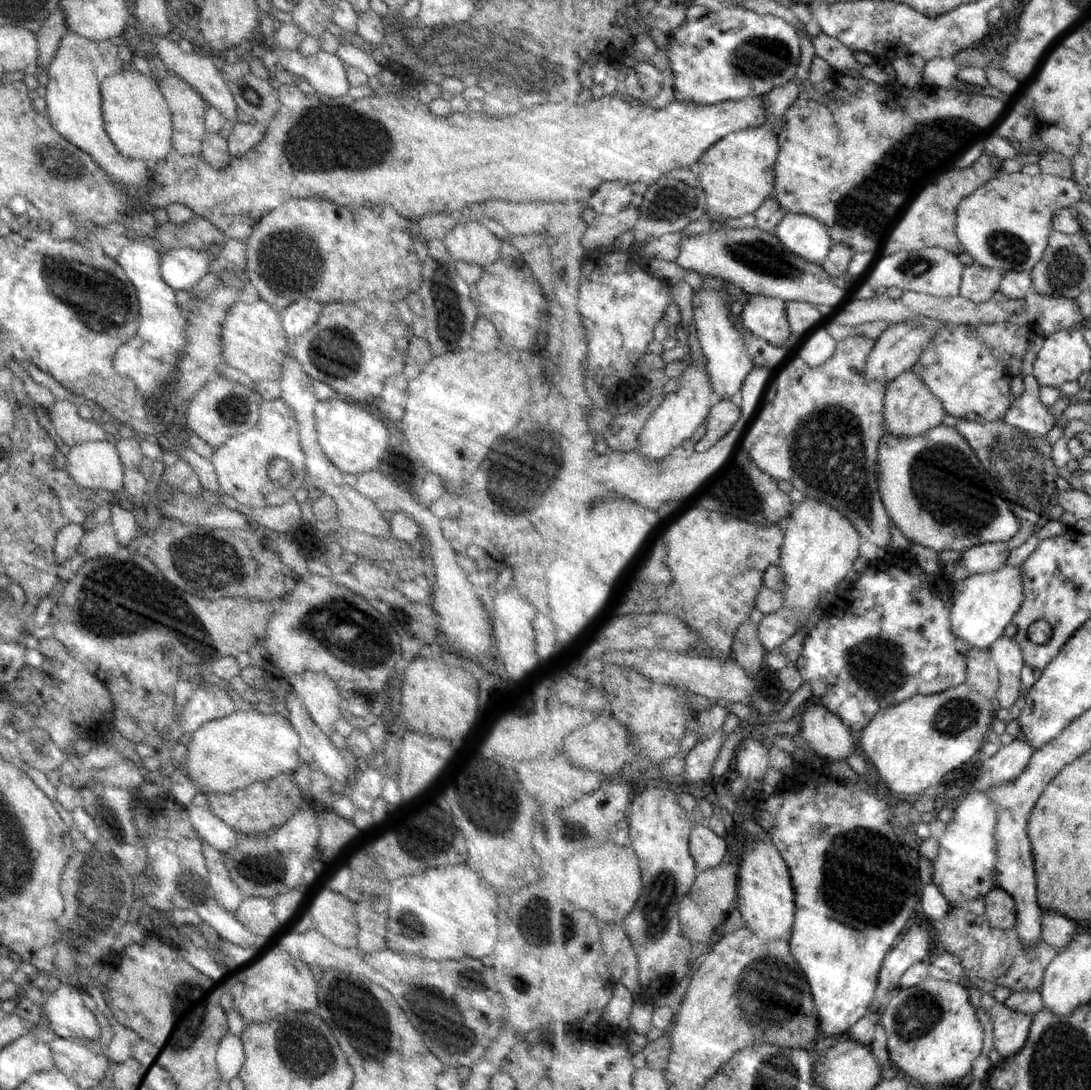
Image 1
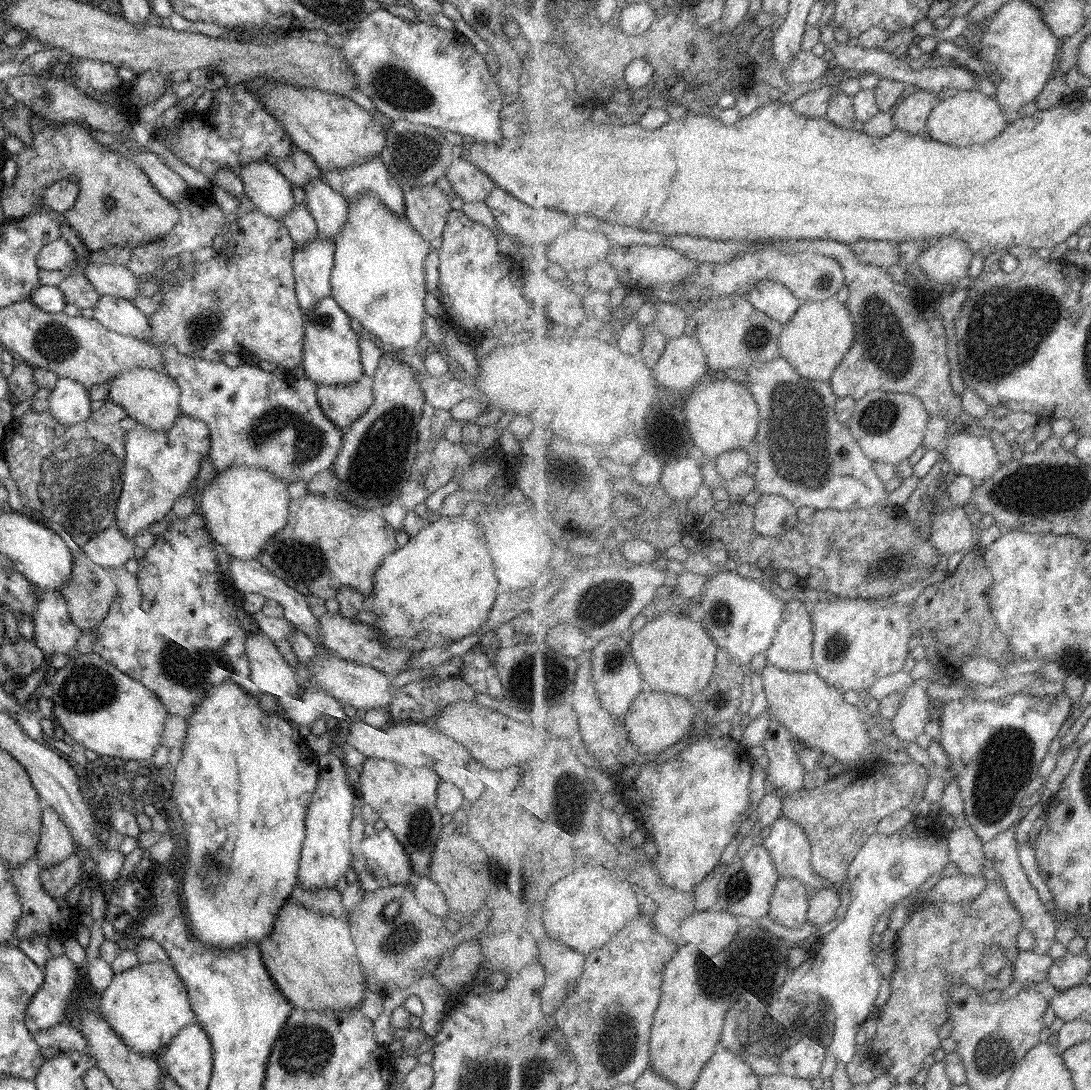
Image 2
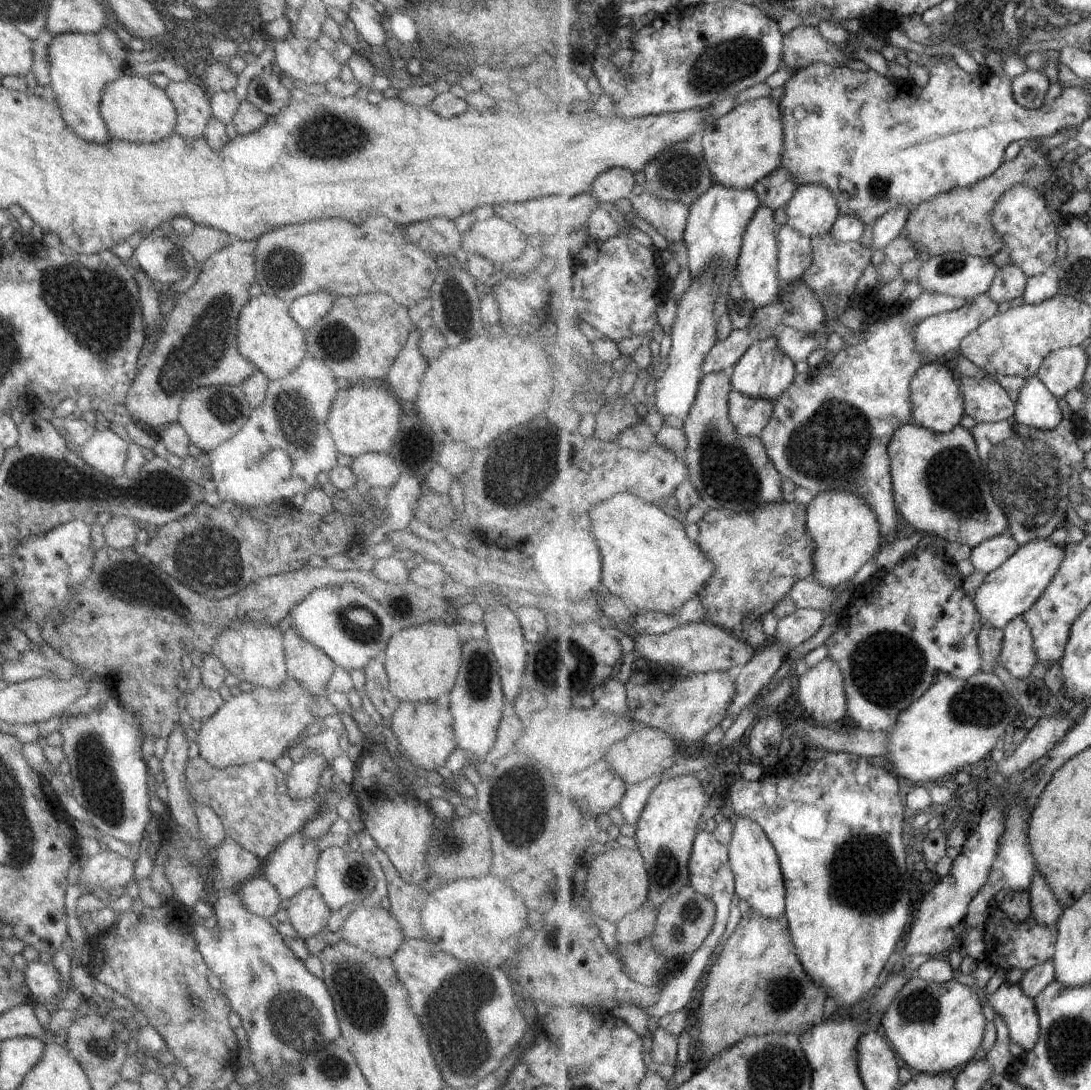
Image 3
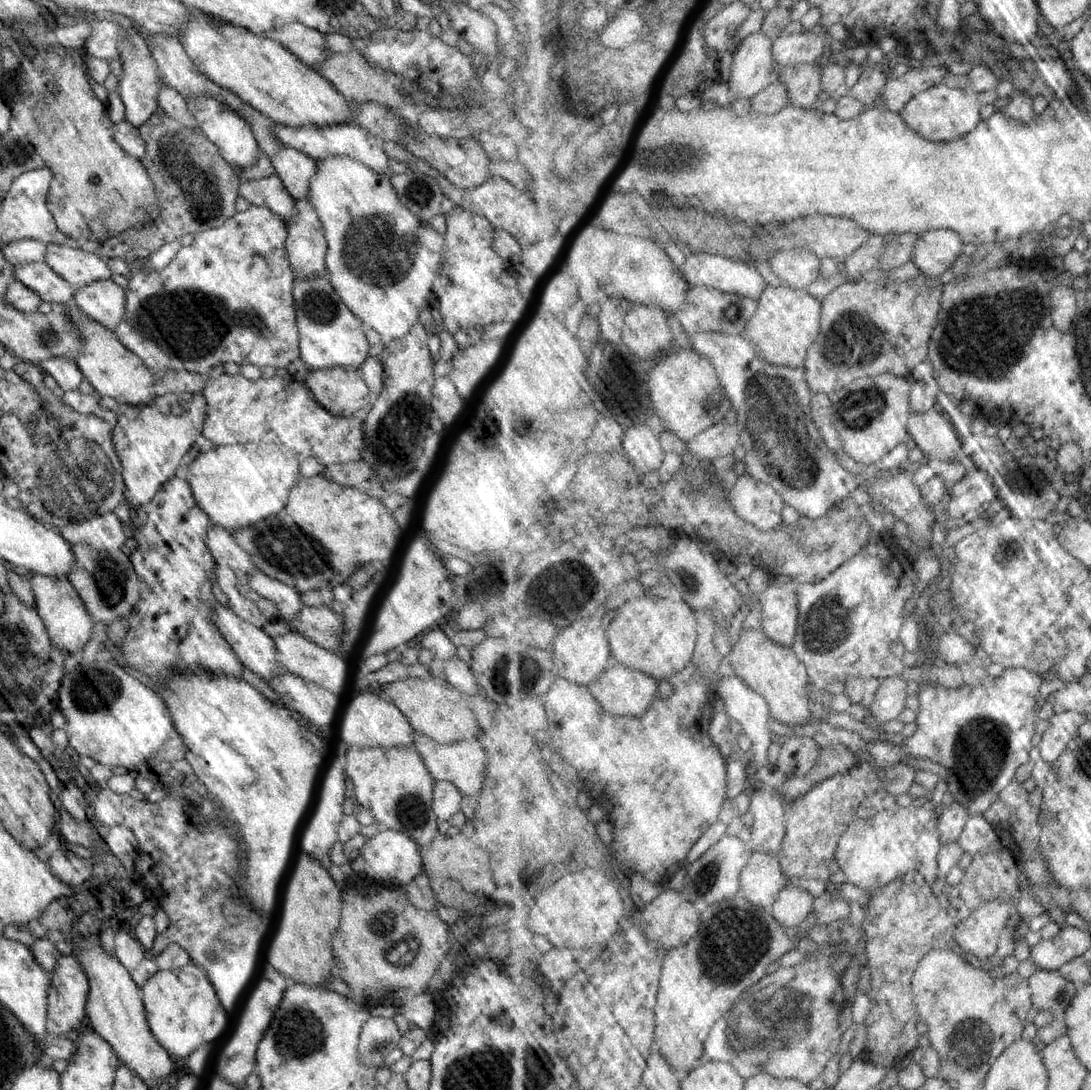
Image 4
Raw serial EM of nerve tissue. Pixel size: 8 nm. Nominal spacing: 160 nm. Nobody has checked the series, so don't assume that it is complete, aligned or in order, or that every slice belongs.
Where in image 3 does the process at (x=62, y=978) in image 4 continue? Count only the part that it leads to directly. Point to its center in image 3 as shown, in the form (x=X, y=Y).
(x=1021, y=1012)

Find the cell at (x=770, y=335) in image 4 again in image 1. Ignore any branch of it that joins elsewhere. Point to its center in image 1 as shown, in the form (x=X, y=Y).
(x=251, y=339)

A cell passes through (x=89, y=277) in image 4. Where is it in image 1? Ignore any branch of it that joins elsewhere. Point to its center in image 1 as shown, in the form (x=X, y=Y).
(x=754, y=260)

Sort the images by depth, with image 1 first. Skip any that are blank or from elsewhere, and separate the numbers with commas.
1, 3, 2, 4

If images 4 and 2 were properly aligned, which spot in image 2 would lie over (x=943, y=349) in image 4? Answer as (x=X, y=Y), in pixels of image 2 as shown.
(x=960, y=358)

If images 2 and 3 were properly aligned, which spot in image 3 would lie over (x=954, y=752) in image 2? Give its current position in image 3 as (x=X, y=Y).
(x=148, y=745)

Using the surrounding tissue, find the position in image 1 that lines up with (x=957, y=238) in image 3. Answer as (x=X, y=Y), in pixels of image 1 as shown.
(x=945, y=227)

